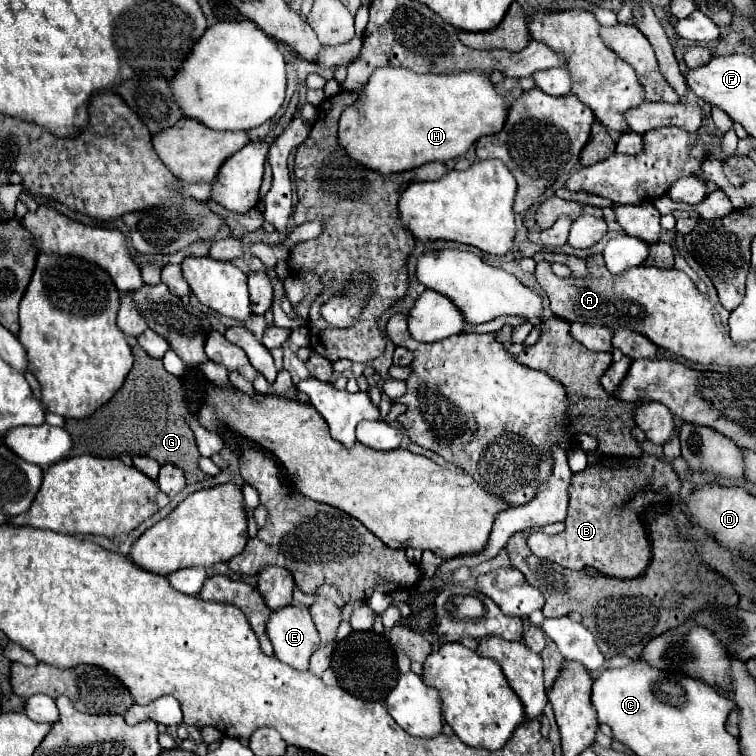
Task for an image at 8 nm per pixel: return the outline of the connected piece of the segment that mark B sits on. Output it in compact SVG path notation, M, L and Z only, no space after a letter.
M642 454L640 458L608 458L596 462L584 470L584 474L574 474L570 484L570 506L566 516L566 528L562 534L548 536L544 532L534 532L530 536L532 554L538 558L548 558L564 568L582 570L592 566L602 574L614 578L636 578L644 574L650 562L650 542L646 530L638 520L644 504L666 502L678 496L680 480L672 466L654 456Z

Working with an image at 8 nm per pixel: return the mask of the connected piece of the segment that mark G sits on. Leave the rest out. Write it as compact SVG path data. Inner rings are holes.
M134 348L132 354L136 358L134 366L116 396L84 420L66 420L64 428L74 440L74 448L70 454L92 454L98 458L118 458L120 454L128 454L132 458L148 456L158 460L160 464L180 466L186 476L186 484L212 478L198 468L200 452L186 420L190 410L184 396L186 390L182 380L168 374L162 366L162 360L148 356L142 348ZM150 408L156 412L146 414L146 410Z

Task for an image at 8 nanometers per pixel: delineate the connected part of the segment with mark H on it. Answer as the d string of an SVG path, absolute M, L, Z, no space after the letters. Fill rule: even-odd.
M380 68L364 86L356 106L352 104L340 116L338 140L344 150L358 162L380 174L404 172L428 162L450 162L464 156L468 148L482 136L498 134L508 116L510 106L504 94L496 90L490 76L480 70L460 70L454 74L416 74L406 68Z

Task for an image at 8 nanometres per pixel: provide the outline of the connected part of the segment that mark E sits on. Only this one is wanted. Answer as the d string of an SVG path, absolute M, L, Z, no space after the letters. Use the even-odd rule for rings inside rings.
M288 604L288 606L272 612L268 618L268 624L266 624L266 634L274 646L274 654L278 660L282 660L284 664L288 664L296 670L308 670L308 660L310 660L312 652L318 648L320 636L316 632L316 626L314 626L312 616L306 606Z

